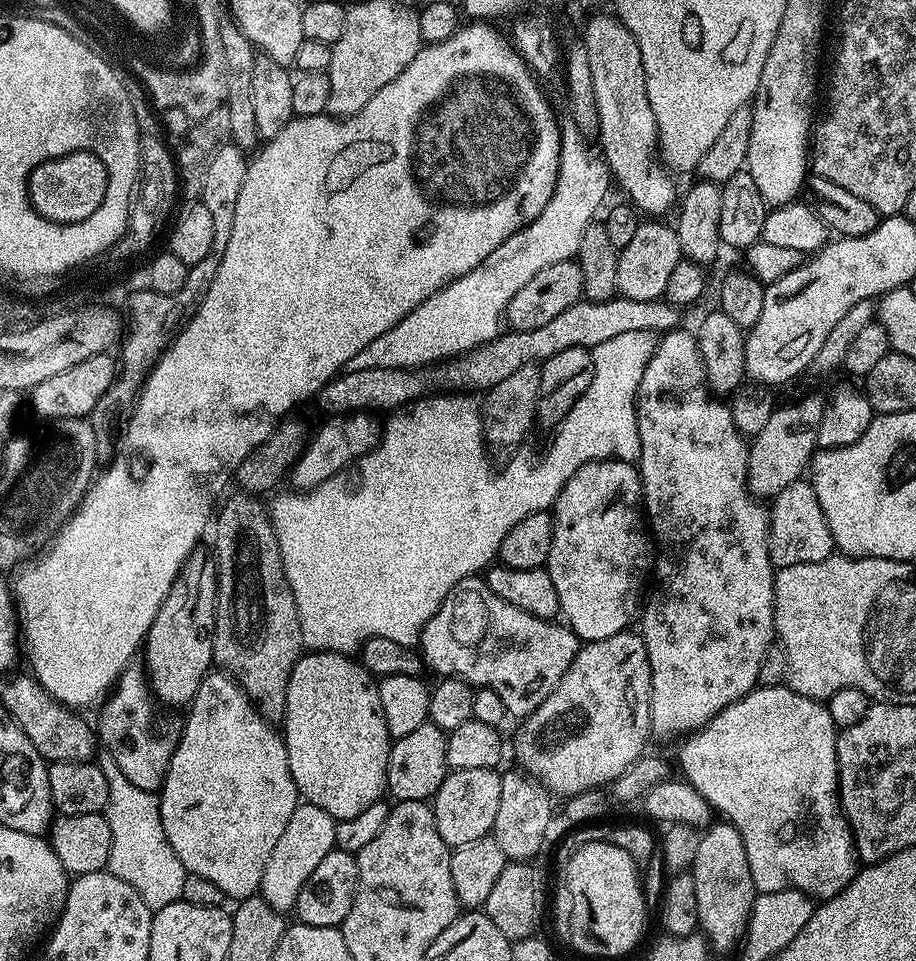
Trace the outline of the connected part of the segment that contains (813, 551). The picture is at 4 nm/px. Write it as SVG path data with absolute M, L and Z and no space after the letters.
M801 478L790 482L786 490L771 497L768 518L768 553L776 568L798 566L802 562L822 562L833 555L834 545L830 526L818 506L818 494L814 494L811 483Z

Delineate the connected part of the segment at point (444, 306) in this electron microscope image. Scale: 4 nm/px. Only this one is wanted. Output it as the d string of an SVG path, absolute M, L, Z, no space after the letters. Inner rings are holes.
M571 122L560 124L560 165L549 201L542 214L534 218L520 232L514 233L494 254L490 254L470 274L462 274L454 282L440 288L419 304L406 318L394 325L386 334L374 338L354 357L351 367L386 367L420 370L423 364L435 360L451 361L463 353L471 352L481 344L490 343L502 332L508 303L538 270L550 266L558 258L556 244L575 246L582 242L582 234L593 219L596 207L604 200L610 188L610 173L601 157L588 149L585 133Z

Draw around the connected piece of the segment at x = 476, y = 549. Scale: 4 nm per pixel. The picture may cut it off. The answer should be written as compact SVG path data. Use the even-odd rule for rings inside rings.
M637 330L619 334L616 338L610 338L609 341L602 342L601 345L591 349L594 378L590 394L579 396L576 399L574 406L564 415L563 420L556 425L551 433L552 441L549 442L548 449L540 457L527 456L524 450L520 450L513 455L517 456L501 472L495 472L491 462L488 461L489 449L486 447L484 439L484 423L480 420L481 405L477 401L475 404L468 397L471 395L468 394L454 394L458 396L430 396L428 394L416 400L411 406L397 411L391 417L393 420L389 424L383 425L380 443L376 445L374 451L367 452L365 456L361 456L360 459L342 469L338 474L326 478L326 482L322 482L316 488L292 490L289 491L289 496L278 497L273 504L270 504L270 519L280 547L284 573L296 599L300 633L304 639L303 647L313 652L356 654L359 653L361 644L365 644L370 638L379 636L390 638L390 642L400 644L404 648L419 645L420 635L426 622L430 622L430 618L434 618L434 614L440 609L444 599L454 590L456 583L470 575L483 573L497 559L502 538L506 538L506 534L510 534L510 530L514 530L514 526L518 526L518 522L522 522L522 518L526 518L526 514L549 511L556 503L562 486L566 486L568 479L579 468L595 460L639 461L640 443L638 442L638 424L636 422L636 391L642 370L656 348L657 339L658 336L655 332Z

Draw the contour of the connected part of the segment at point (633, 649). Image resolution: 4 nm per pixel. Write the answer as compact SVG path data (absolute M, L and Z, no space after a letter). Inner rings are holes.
M625 630L610 638L587 641L542 706L519 721L516 760L521 765L517 765L556 798L567 798L591 788L603 789L611 785L612 780L626 770L626 766L645 755L647 748L644 747L650 741L652 730L649 698L650 664L643 636Z

